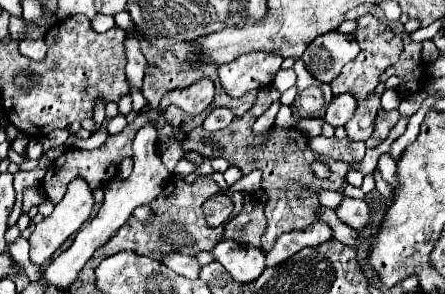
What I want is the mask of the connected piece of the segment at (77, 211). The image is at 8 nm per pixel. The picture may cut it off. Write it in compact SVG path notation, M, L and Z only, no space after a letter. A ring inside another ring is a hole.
M83 178L71 180L69 186L67 186L67 192L65 192L65 196L63 196L63 200L55 206L55 210L53 210L47 218L43 218L43 220L35 226L33 234L29 236L31 262L37 264L37 266L43 270L45 264L47 264L47 260L59 250L59 246L61 246L73 232L77 232L77 230L83 226L85 220L89 220L89 216L91 216L91 212L93 212L93 206L95 206L95 198L93 198L93 192L91 192L89 184L87 184Z

